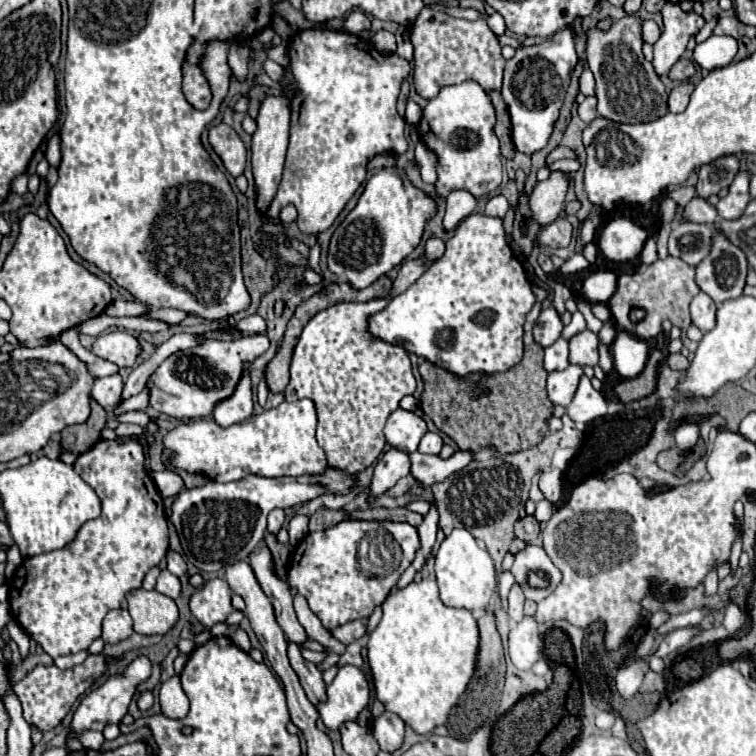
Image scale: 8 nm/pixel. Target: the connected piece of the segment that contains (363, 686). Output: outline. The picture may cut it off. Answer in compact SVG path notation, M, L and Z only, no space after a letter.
M343 665L333 683L327 685L327 701L317 707L323 723L329 729L339 729L341 723L357 719L359 711L369 703L369 683L363 669Z

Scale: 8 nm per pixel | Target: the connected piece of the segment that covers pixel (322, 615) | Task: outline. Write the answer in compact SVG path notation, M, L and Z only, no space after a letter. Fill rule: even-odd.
M347 519L347 521L341 521L341 523L325 529L325 531L309 533L295 547L291 567L289 567L289 585L307 599L311 611L321 619L323 627L335 629L339 625L345 625L345 623L353 621L353 619L369 617L373 613L373 609L377 605L381 605L385 601L385 597L391 593L391 589L395 587L401 573L413 563L419 547L421 547L421 543L419 543L417 529L409 523ZM363 537L369 539L369 561L371 563L369 563L367 569L365 569L365 565L359 565L359 557L357 557L359 555L359 543L361 543Z

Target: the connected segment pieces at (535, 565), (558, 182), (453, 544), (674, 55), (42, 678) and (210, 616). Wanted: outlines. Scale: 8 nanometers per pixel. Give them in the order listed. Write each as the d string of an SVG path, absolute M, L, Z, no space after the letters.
M533 543L515 555L511 573L521 585L525 597L531 601L545 599L561 583L561 571L553 565L545 549Z
M553 171L549 179L539 181L529 195L529 207L533 219L539 225L549 225L555 221L565 207L565 195L569 189L569 173L567 171Z
M453 529L453 533L443 539L435 555L435 575L441 591L441 601L447 607L461 607L467 611L487 609L497 589L497 577L491 555L485 549L477 547L475 537L467 529Z
M667 3L661 9L665 29L659 37L659 41L653 45L655 57L653 57L653 67L659 75L667 75L673 63L685 53L685 47L689 39L705 25L705 19L697 15L695 11L685 13L679 3Z
M97 653L97 655L89 655L81 665L73 667L73 669L59 669L55 665L37 665L33 667L21 681L11 685L11 691L15 693L15 697L19 699L21 707L23 707L23 719L39 729L41 733L51 731L53 727L57 727L63 717L69 713L69 709L73 707L73 703L107 671L107 655L105 653Z
M211 579L203 587L199 587L191 601L191 613L197 621L201 621L207 629L211 629L215 623L225 621L225 617L233 611L231 607L231 589L225 579Z

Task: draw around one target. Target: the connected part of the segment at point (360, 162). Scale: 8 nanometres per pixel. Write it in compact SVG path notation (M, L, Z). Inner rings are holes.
M331 29L301 31L289 45L289 59L297 79L297 93L291 99L291 139L281 179L281 207L293 203L299 211L297 225L303 233L323 233L331 227L347 201L365 181L367 163L379 153L393 151L401 155L407 151L405 119L397 113L397 97L401 85L409 79L411 63L397 53L381 53L371 41L359 35L347 35Z

